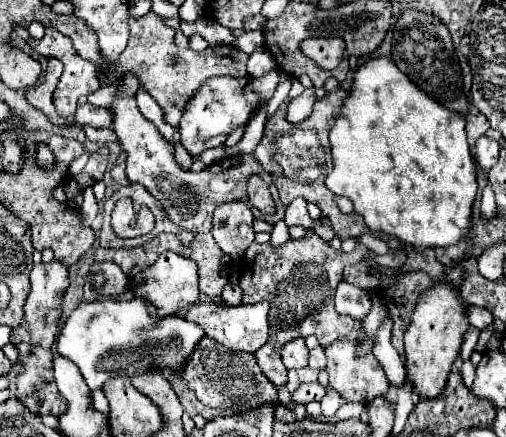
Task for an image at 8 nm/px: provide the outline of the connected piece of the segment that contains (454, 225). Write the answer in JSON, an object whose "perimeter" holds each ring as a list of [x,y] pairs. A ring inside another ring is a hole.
{"perimeter":[[[376,57],[376,59],[368,59],[364,65],[360,65],[354,73],[354,81],[352,87],[340,107],[340,113],[330,129],[330,151],[332,151],[332,163],[334,169],[330,171],[330,175],[326,177],[326,185],[330,187],[330,191],[334,195],[344,195],[354,203],[354,211],[358,215],[364,217],[366,225],[372,231],[384,231],[392,237],[398,237],[404,243],[412,243],[418,251],[426,249],[426,247],[448,247],[448,245],[456,245],[470,229],[472,225],[472,203],[476,199],[476,165],[474,159],[470,155],[470,147],[466,141],[466,117],[460,113],[452,113],[450,109],[442,107],[438,101],[434,101],[430,95],[426,95],[422,89],[418,89],[408,77],[406,73],[402,73],[396,63],[388,57]]]}

